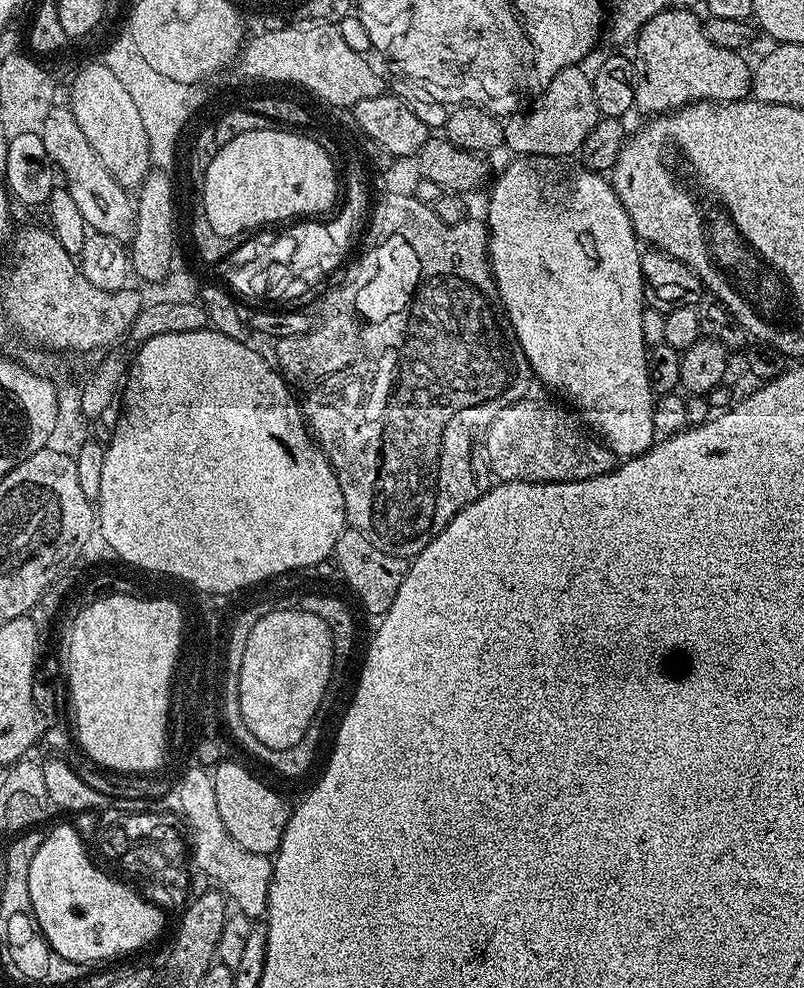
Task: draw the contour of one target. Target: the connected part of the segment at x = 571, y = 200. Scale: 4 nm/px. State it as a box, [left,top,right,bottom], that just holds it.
[486,156,658,458]

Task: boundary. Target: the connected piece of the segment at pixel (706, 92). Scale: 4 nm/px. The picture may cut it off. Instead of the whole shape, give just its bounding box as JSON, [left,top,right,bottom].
[634,8,752,117]

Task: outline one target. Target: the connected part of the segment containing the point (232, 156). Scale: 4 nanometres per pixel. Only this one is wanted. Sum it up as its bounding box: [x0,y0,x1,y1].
[203,126,338,235]

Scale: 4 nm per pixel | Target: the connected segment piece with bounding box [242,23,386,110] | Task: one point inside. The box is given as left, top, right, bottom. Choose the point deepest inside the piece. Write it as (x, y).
(318, 58)

